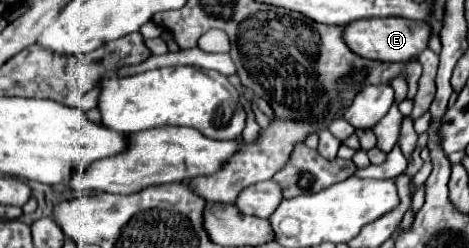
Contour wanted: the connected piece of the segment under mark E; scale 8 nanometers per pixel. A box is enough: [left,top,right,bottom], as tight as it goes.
[344,18,432,62]

